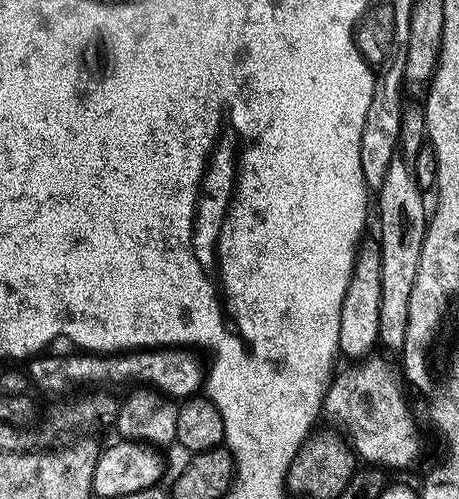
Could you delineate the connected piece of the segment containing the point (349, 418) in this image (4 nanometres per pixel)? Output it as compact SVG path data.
M378 357L370 358L364 362L352 364L338 374L331 382L331 390L323 400L322 416L332 430L338 431L344 438L349 439L356 457L360 462L371 467L388 465L391 469L411 469L419 461L419 429L415 426L415 417L411 414L411 405L407 402L408 390L405 381L394 367Z

